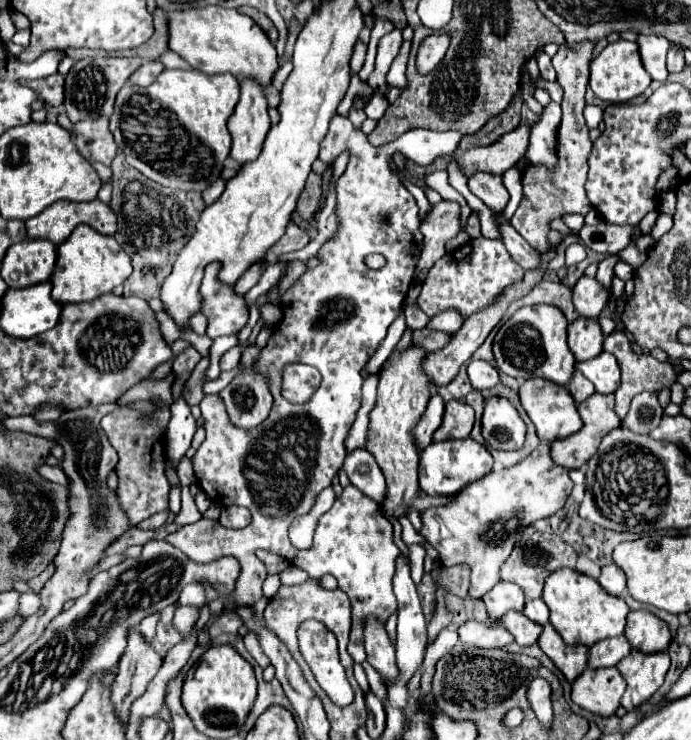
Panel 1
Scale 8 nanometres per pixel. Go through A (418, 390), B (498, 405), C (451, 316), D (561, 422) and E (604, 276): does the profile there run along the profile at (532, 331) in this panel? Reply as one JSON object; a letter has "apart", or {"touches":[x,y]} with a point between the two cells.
{"A":"apart","B":"apart","C":"apart","D":{"touches":[545,379]},"E":"apart"}

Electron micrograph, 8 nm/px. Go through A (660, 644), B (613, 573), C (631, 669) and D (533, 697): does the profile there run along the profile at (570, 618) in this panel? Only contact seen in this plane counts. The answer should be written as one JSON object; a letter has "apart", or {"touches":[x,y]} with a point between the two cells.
{"A":{"touches":[625,622]},"B":{"touches":[606,590]},"C":"apart","D":"apart"}

